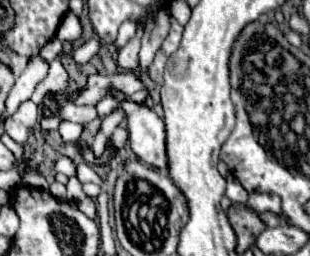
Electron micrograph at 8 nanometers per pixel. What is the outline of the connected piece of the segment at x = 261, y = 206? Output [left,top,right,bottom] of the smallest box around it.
[248,191,282,215]

